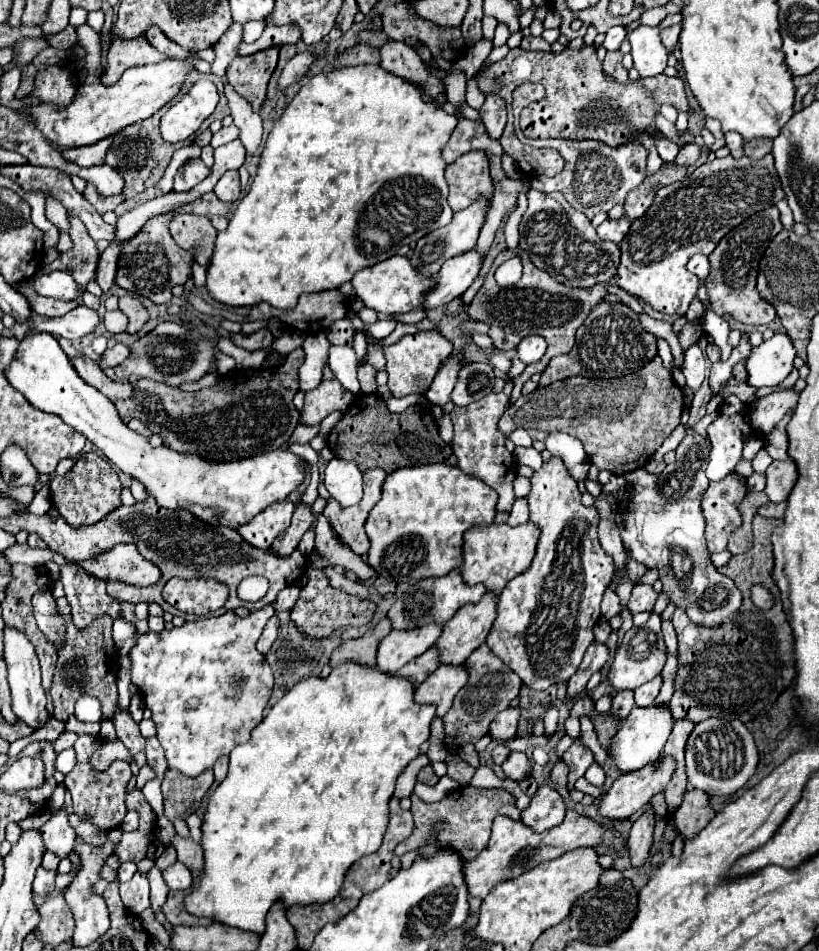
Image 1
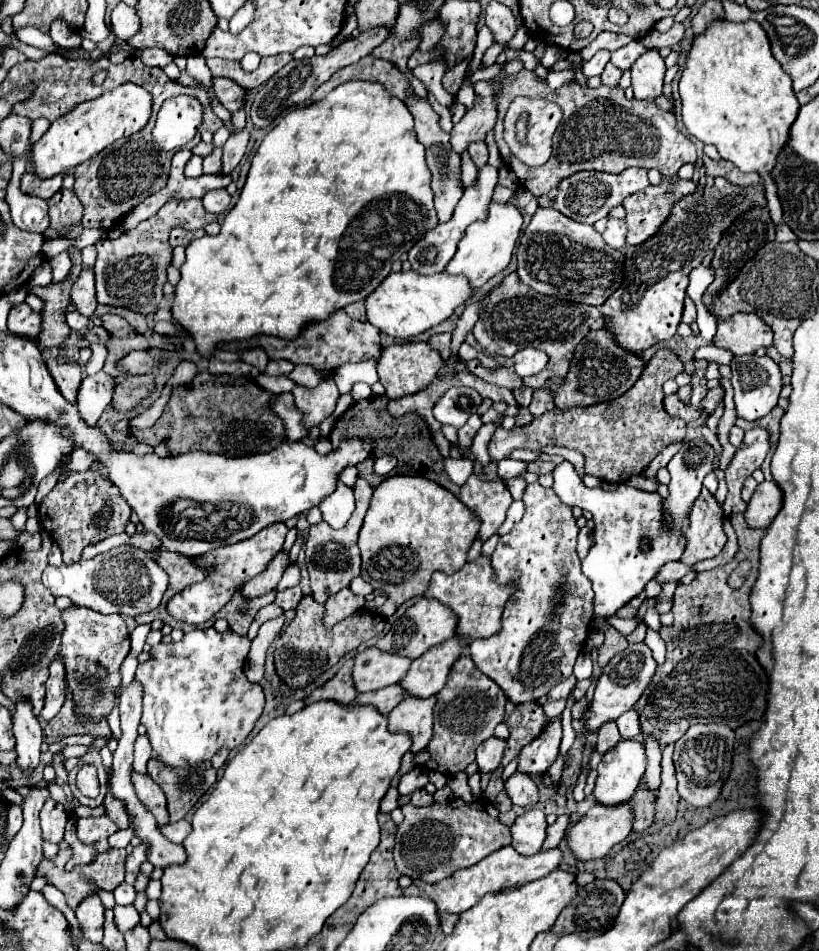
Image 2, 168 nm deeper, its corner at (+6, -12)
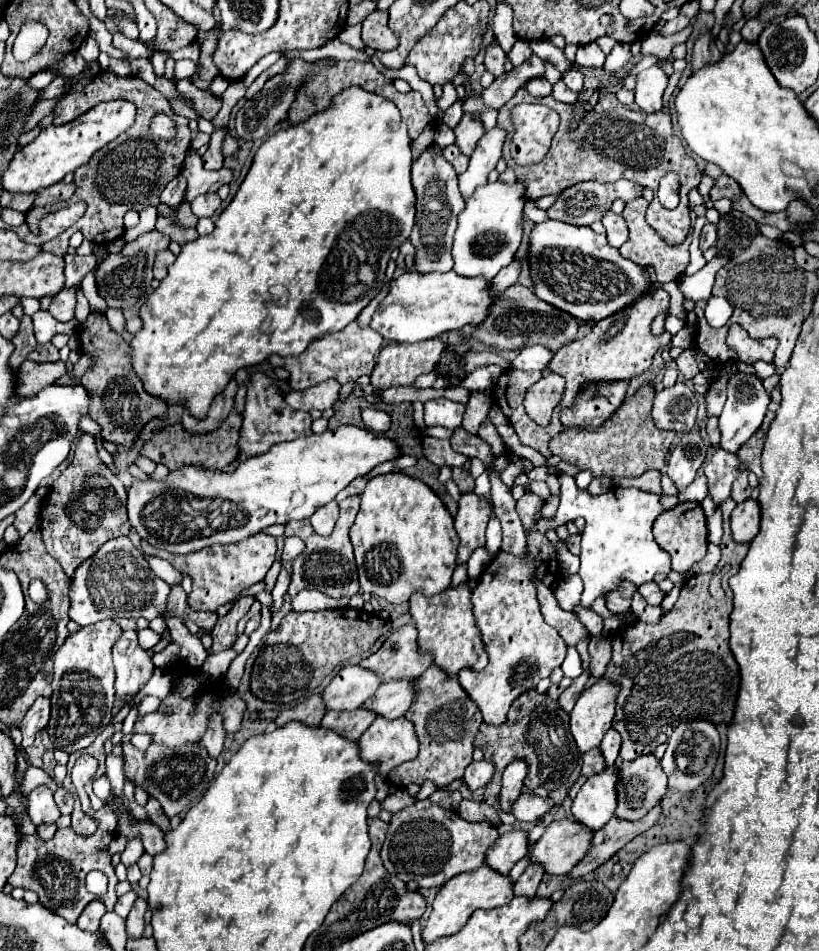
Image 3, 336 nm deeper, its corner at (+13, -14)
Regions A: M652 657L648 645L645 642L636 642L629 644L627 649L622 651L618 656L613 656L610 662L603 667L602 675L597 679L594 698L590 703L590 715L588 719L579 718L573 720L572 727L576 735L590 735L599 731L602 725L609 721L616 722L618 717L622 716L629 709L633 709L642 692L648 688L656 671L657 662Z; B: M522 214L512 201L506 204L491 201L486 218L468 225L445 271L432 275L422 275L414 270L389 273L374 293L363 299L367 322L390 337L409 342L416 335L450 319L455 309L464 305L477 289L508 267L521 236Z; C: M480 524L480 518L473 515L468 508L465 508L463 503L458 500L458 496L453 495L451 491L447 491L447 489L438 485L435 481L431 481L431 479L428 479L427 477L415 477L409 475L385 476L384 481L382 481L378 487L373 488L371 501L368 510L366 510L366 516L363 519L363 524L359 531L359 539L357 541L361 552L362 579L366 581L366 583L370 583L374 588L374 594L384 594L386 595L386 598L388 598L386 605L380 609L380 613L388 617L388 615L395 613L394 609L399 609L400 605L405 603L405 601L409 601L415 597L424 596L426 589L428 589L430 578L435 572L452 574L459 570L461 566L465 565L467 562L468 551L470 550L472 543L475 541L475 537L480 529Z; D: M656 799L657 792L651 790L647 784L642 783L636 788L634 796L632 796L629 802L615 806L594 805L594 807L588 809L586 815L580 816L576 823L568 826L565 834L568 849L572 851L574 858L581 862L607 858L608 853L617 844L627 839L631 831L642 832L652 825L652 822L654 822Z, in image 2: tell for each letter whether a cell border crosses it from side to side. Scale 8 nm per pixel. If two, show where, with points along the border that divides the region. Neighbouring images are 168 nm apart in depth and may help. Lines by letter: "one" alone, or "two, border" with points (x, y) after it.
A: one
B: two, border (445, 270), (450, 273), (463, 274), (476, 289)
C: one
D: two, border (629, 802), (628, 807), (632, 813), (631, 828), (633, 830)

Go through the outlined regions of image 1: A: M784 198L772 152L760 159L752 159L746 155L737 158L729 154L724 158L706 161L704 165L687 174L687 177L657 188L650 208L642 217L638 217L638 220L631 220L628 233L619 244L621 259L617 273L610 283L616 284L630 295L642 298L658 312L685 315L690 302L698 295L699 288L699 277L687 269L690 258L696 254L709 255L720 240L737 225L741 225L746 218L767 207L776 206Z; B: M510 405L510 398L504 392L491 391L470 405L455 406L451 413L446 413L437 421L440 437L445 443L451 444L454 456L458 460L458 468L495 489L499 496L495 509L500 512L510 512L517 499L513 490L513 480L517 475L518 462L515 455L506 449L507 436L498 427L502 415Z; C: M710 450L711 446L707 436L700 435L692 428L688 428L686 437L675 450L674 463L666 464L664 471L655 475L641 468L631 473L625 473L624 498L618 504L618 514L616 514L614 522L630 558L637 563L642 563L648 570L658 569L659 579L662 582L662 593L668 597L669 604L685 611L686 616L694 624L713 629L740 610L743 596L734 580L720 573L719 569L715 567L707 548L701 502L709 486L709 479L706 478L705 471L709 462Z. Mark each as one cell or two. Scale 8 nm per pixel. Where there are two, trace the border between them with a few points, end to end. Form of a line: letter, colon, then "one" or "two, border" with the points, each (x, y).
A: one
B: two, border (451, 413), (452, 428), (451, 443)
C: one

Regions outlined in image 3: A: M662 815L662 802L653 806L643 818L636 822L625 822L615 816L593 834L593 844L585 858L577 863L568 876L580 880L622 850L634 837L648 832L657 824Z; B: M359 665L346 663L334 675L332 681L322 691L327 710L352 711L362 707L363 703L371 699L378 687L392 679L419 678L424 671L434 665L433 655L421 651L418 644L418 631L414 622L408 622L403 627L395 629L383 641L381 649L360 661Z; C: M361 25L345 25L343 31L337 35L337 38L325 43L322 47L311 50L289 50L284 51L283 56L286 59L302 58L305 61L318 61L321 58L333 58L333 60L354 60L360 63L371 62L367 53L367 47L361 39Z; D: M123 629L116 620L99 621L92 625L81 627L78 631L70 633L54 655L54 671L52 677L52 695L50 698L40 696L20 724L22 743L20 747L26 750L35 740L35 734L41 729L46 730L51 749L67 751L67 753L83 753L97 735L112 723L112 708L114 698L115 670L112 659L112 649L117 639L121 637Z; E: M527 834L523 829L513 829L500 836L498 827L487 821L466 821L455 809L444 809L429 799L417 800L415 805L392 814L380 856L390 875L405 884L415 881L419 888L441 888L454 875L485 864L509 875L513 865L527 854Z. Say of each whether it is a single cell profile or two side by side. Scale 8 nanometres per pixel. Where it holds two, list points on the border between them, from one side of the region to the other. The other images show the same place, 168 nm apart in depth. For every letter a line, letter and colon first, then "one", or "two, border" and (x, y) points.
A: one
B: two, border (360, 663), (362, 666), (372, 669), (382, 682)
C: two, border (336, 38), (351, 45), (365, 52)
D: two, border (50, 698), (50, 711), (46, 729)
E: two, border (499, 835), (486, 851), (486, 863)

